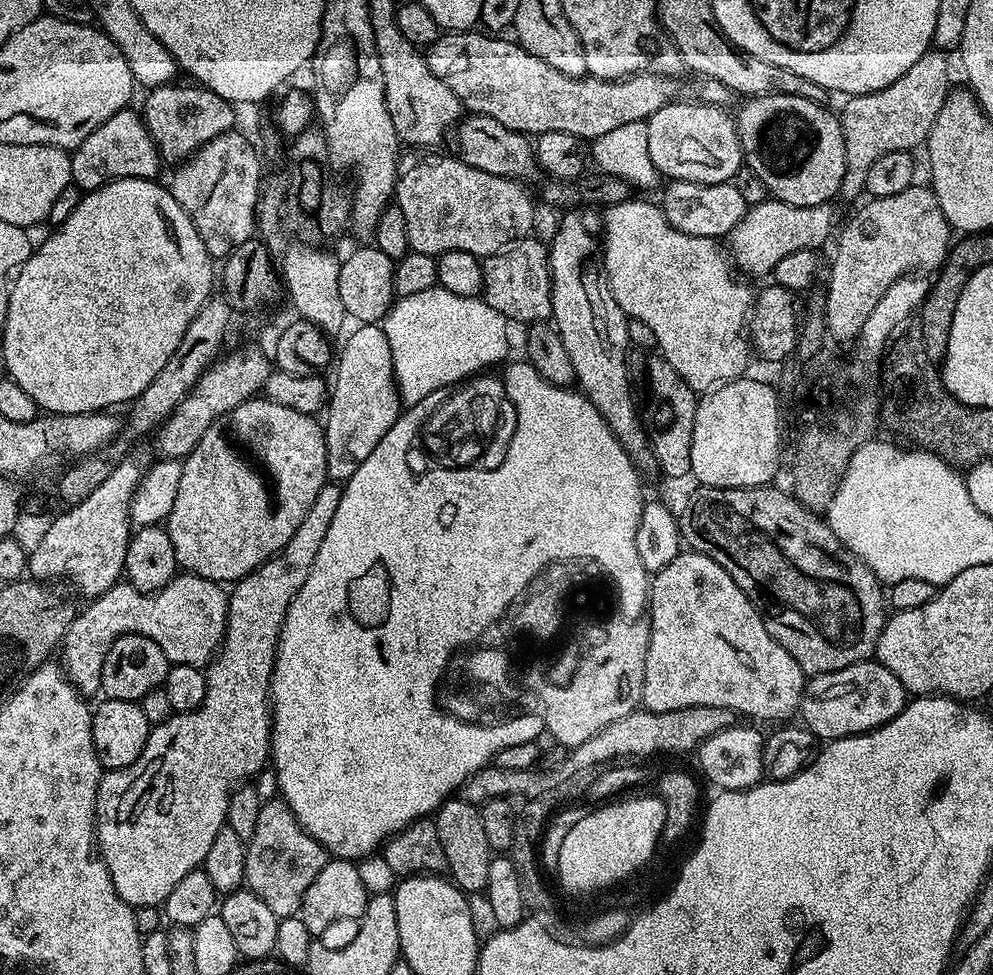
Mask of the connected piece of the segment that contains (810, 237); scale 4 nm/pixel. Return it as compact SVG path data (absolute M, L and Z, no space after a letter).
M764 198L761 204L753 203L742 222L738 222L726 237L726 248L735 267L745 277L764 276L767 272L768 275L775 273L778 262L782 262L786 254L794 254L794 250L820 250L831 236L833 239L841 223L836 206L832 202L818 206L790 206L775 198Z

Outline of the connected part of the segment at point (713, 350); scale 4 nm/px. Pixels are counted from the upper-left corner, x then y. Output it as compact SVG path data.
M629 198L621 204L611 205L605 212L608 213L604 216L604 236L602 232L604 273L624 315L646 322L646 326L654 330L659 355L674 366L693 392L707 394L731 380L741 379L747 373L744 371L748 368L748 352L750 356L746 329L752 315L754 292L743 284L745 281L738 275L729 253L721 245L720 249L713 237L674 230L659 203L647 204L644 200Z

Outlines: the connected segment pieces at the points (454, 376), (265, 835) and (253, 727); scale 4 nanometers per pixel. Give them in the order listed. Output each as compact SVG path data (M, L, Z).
M439 286L422 290L422 294L399 297L384 317L382 327L393 354L397 390L408 406L424 404L427 396L443 393L491 369L491 364L509 359L510 321L482 298L450 294L450 290Z
M282 798L265 799L258 810L254 834L246 841L246 870L244 883L247 891L258 894L269 910L278 918L295 916L302 906L310 882L318 878L318 870L326 866L330 853L299 823Z
M325 482L322 490L318 490L318 498L314 498L314 506L310 506L310 510L306 510L306 518L302 518L302 526L298 526L298 530L294 530L294 538L290 538L290 542L286 542L284 549L277 556L271 556L261 568L251 572L248 576L243 576L241 580L235 581L231 585L224 641L220 643L219 652L216 653L212 663L207 665L204 672L206 698L202 698L200 706L195 708L193 712L175 713L169 716L166 722L155 725L149 731L142 754L138 754L138 758L134 762L130 762L130 766L114 768L105 771L101 775L98 794L96 795L96 847L101 860L104 861L106 870L110 874L110 878L114 882L114 890L118 890L120 897L134 910L142 907L163 905L165 898L170 894L170 890L174 890L174 886L178 886L178 882L182 882L182 878L186 878L186 874L197 871L203 865L206 853L210 851L210 846L213 844L218 830L222 830L226 826L228 803L232 797L233 788L237 787L241 782L248 782L256 778L252 776L258 775L263 770L264 764L266 768L269 763L272 750L270 689L272 686L272 671L276 661L276 639L280 637L282 622L286 618L286 610L290 606L290 602L298 594L298 590L302 590L302 586L310 574L310 566L314 566L314 557L318 555L318 549L322 547L322 542L326 538L326 530L330 530L330 521L334 518L334 510L340 501L341 491L342 488L339 483Z

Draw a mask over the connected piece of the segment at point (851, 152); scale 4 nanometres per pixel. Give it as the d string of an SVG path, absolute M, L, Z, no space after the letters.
M929 50L902 78L890 82L882 90L867 92L861 96L847 97L843 102L844 113L839 113L840 129L846 146L846 172L839 190L841 197L852 200L864 192L866 174L870 166L885 154L912 152L923 145L930 134L930 126L942 110L950 91L948 84L948 60L943 51Z

